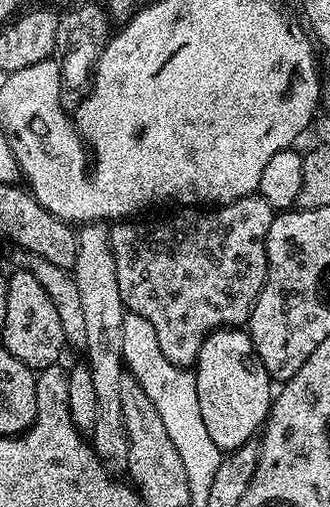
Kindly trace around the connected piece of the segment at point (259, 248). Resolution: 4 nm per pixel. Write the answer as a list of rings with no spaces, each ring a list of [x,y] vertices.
[[[258,193],[211,209],[180,209],[169,219],[111,224],[118,293],[131,314],[146,317],[158,333],[158,349],[175,367],[191,368],[208,335],[247,324],[266,285],[264,238],[274,209]]]

